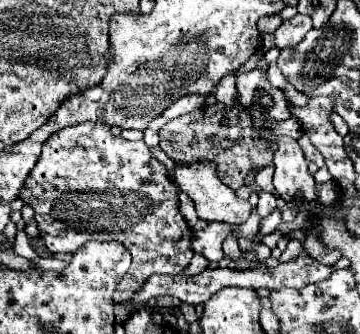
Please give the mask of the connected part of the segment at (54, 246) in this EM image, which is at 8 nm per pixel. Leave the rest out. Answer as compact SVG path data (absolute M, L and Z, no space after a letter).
M100 121L72 125L50 135L50 139L42 145L42 155L36 167L26 179L24 191L18 193L18 199L34 209L40 237L50 253L74 253L92 237L124 241L132 255L132 267L124 275L124 283L114 291L116 303L132 299L132 295L140 291L140 285L154 273L184 273L184 265L188 265L194 255L190 249L192 231L180 213L178 189L168 179L166 167L152 157L144 141L126 141L116 137L110 133L110 127Z

